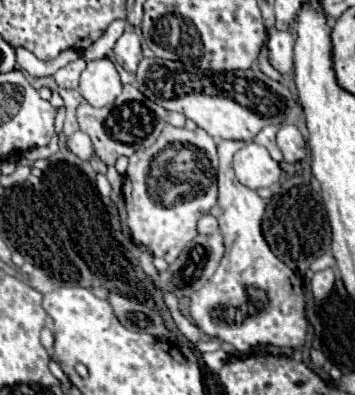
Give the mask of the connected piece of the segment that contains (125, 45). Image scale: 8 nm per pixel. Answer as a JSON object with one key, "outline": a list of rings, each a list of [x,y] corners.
{"outline":[[[126,29],[126,31],[122,33],[122,37],[116,41],[114,55],[116,55],[116,61],[118,61],[128,73],[136,73],[138,63],[142,61],[142,41],[140,41],[140,37],[134,33],[134,29]]]}

